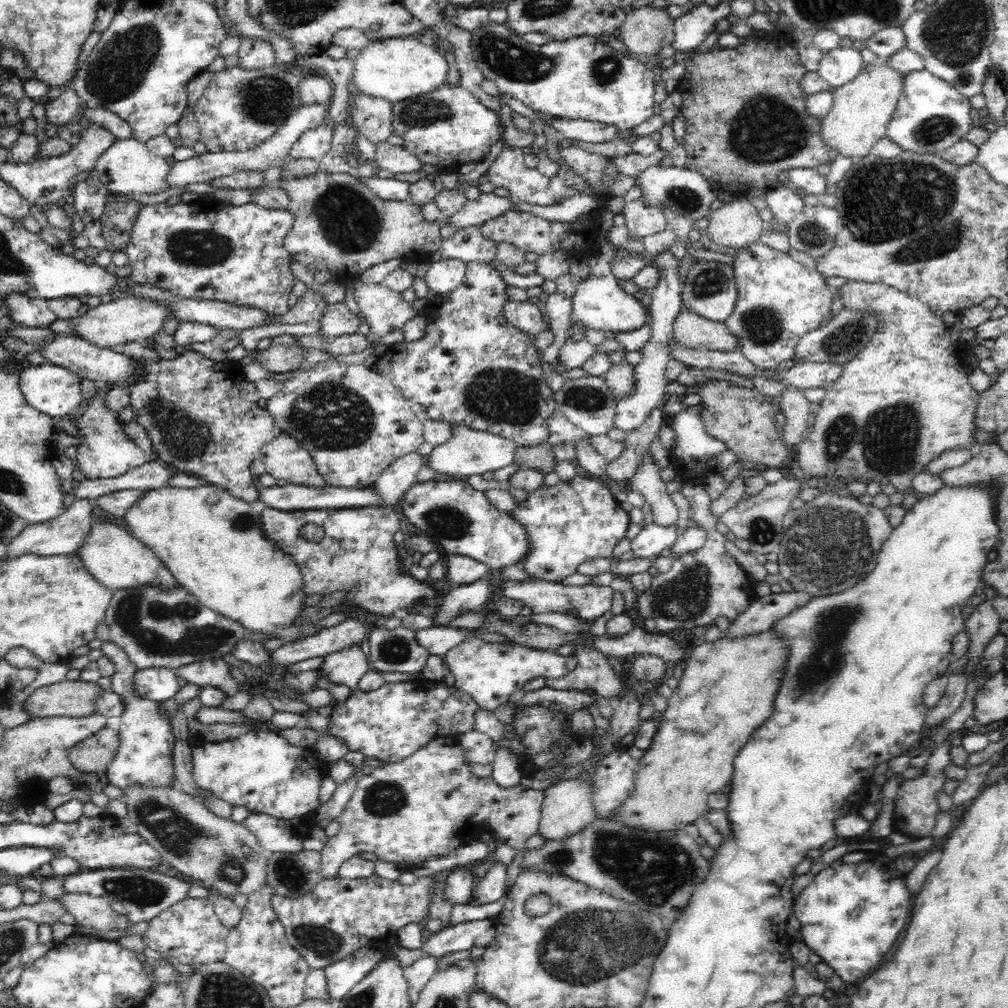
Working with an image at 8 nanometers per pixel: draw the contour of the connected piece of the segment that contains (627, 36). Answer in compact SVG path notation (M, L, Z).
M655 4L646 7L635 5L628 9L624 22L619 26L619 36L630 53L649 59L654 57L664 46L670 46L675 39L674 21L675 19L671 18L664 8Z

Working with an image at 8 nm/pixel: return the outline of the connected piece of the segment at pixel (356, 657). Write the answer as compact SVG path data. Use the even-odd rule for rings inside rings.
M364 645L344 647L324 657L320 670L333 684L344 684L352 691L358 689L362 675L368 671L370 664L364 652Z

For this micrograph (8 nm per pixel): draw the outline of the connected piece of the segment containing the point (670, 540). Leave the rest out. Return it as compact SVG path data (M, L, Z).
M656 523L645 525L635 538L631 540L631 550L636 558L656 558L658 554L674 544L681 529L670 526L664 528Z

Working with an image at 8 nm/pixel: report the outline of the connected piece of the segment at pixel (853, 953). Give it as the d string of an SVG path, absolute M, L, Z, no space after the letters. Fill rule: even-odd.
M849 850L814 876L814 880L795 898L794 916L800 921L800 936L804 944L820 956L821 962L831 966L844 982L856 982L868 972L878 970L884 956L892 950L906 928L914 899L905 885L905 875L897 869L895 862L884 853Z

